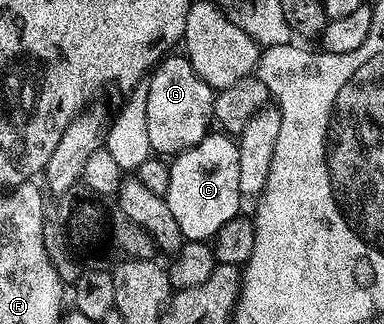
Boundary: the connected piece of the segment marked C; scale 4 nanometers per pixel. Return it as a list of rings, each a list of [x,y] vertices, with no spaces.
[[[208,134],[196,146],[179,152],[173,157],[170,164],[170,181],[165,194],[165,202],[168,210],[172,210],[172,218],[176,218],[176,226],[180,226],[183,237],[186,240],[213,241],[224,225],[239,215],[238,207],[244,203],[244,197],[240,190],[240,154],[238,145],[229,135]]]

